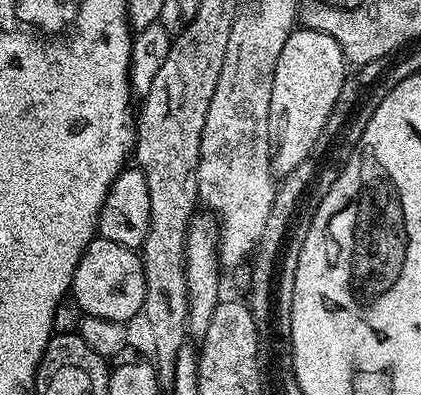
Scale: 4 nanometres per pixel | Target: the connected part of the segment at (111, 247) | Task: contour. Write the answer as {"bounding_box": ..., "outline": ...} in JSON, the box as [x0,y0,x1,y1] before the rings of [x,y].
{"bounding_box":[72,237,144,323],"outline":[[[98,237],[86,248],[86,253],[76,267],[72,296],[76,303],[80,303],[85,316],[130,323],[134,316],[137,318],[141,314],[144,303],[144,267],[141,256],[120,243]]]}

